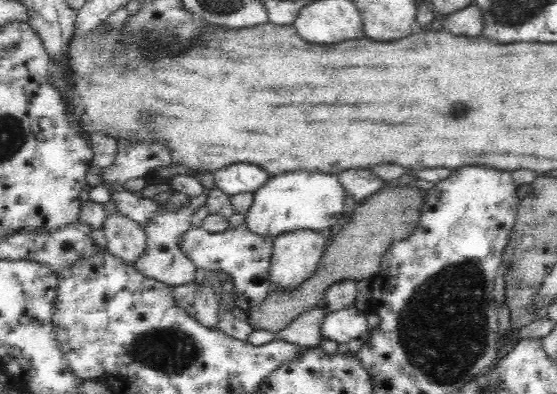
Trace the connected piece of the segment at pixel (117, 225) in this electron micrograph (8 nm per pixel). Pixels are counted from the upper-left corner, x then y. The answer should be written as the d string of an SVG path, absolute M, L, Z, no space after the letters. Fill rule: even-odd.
M117 213L108 216L103 227L106 227L106 239L108 242L106 251L111 253L117 260L121 260L125 265L133 268L137 267L138 260L141 260L146 255L147 239L144 229L137 223L127 220L127 217Z

